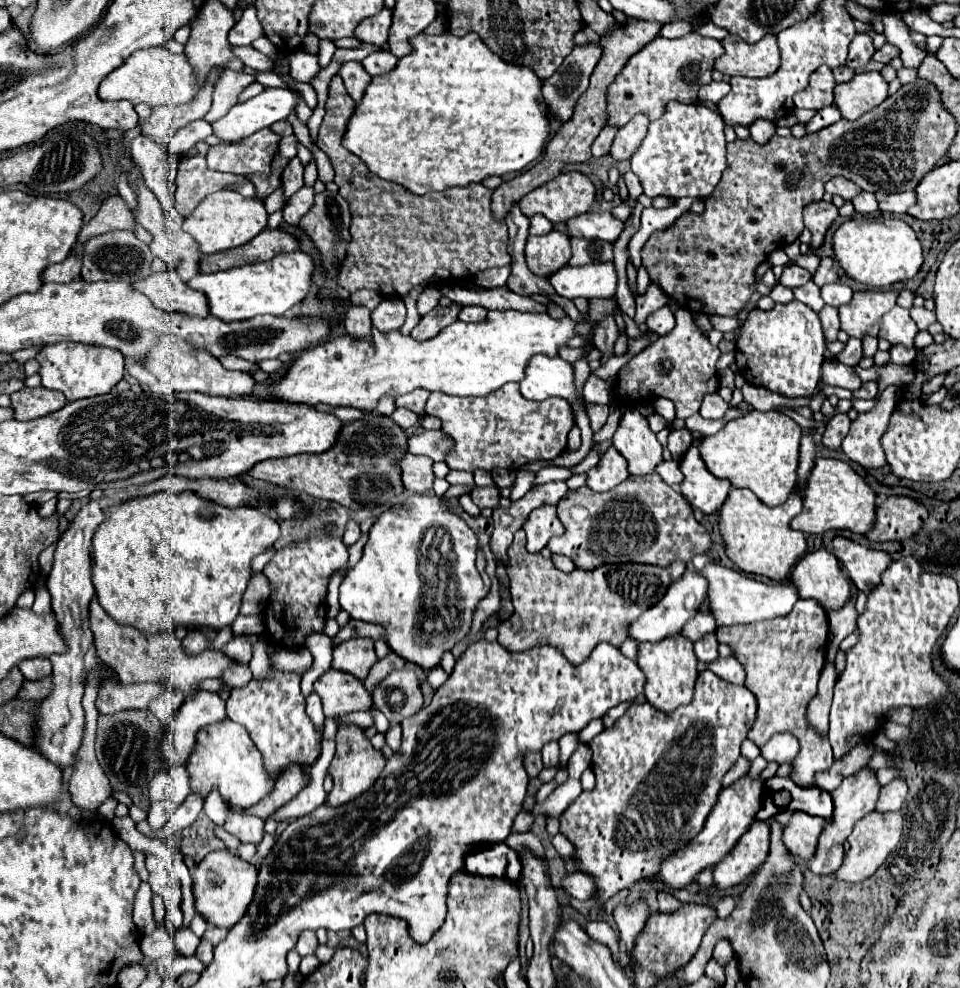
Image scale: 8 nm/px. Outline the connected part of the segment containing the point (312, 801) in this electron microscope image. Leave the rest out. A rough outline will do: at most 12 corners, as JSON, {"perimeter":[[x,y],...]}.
{"perimeter":[[321,741],[321,757],[309,769],[309,783],[279,811],[277,821],[309,815],[325,801],[323,777],[335,743]]}

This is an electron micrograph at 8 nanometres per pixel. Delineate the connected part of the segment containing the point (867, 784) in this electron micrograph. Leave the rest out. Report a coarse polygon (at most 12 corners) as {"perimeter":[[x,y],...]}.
{"perimeter":[[861,767],[831,793],[835,811],[809,869],[835,873],[857,819],[875,809],[877,773]]}

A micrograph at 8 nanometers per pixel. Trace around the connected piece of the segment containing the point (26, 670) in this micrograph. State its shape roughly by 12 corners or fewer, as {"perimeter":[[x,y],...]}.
{"perimeter":[[43,657],[19,663],[29,681],[51,675],[51,661]]}

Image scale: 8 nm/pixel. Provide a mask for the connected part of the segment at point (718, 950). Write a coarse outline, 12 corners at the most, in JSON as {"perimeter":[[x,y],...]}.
{"perimeter":[[726,939],[713,949],[712,957],[725,969],[733,959],[733,947]]}

